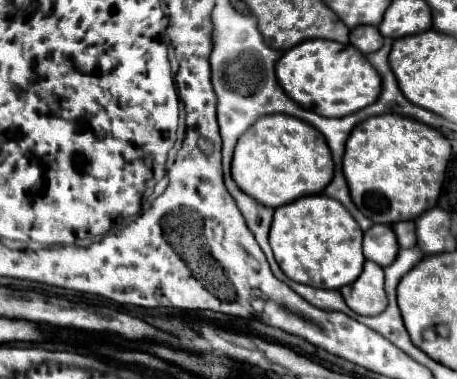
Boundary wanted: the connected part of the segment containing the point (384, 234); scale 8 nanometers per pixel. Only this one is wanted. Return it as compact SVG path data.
M372 225L364 233L364 257L378 263L380 267L392 265L398 251L400 245L390 225Z

